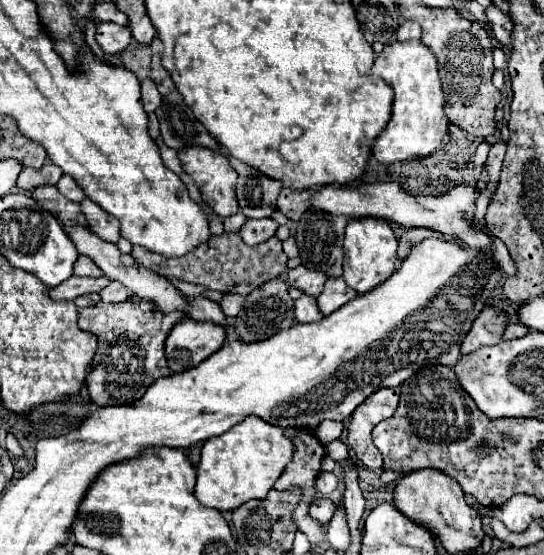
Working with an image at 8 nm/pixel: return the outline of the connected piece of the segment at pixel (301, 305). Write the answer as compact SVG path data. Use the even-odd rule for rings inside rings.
M301 296L295 300L295 320L297 322L315 322L321 320L321 312L317 308L317 302L313 296Z

